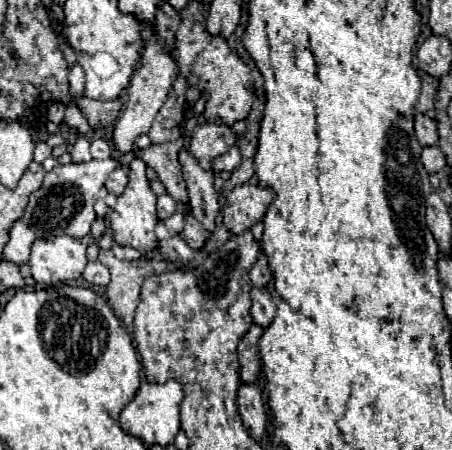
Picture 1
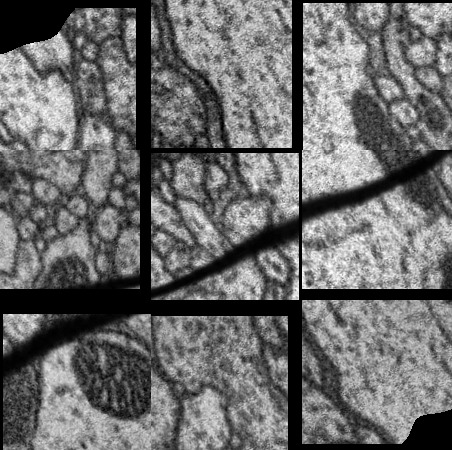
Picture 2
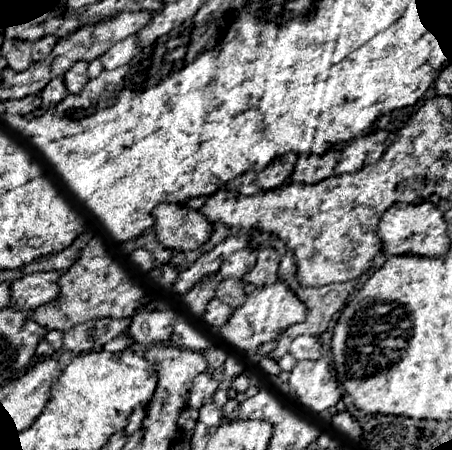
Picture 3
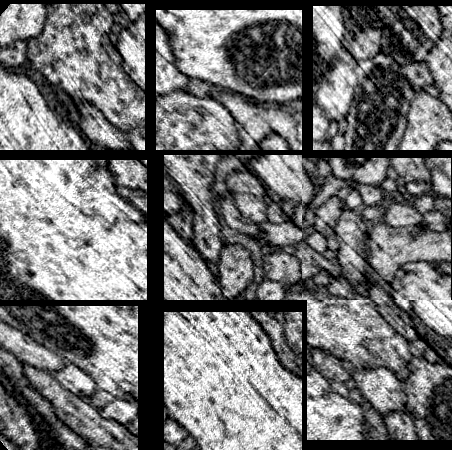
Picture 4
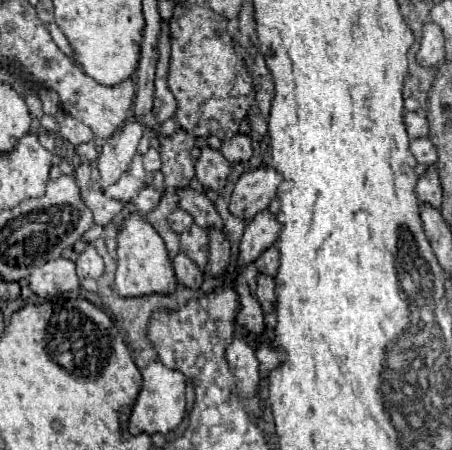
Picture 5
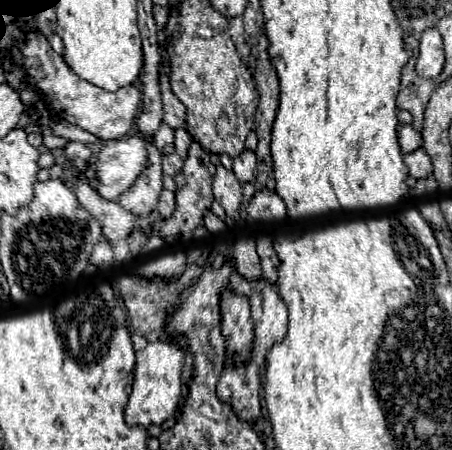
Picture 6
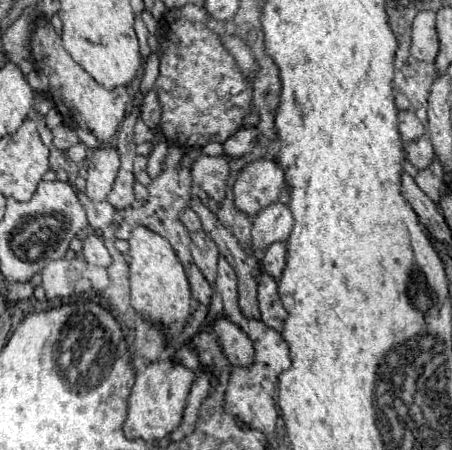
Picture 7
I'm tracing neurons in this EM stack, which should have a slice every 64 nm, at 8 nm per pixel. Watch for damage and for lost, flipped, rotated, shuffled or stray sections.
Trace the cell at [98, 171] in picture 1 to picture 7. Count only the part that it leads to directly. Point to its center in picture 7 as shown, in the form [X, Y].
[37, 231]

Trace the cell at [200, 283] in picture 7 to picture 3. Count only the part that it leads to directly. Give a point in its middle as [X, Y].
[266, 263]

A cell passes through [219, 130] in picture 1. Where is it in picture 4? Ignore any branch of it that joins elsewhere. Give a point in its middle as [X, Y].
[281, 266]

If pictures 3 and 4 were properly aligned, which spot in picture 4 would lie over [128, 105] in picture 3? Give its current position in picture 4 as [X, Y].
[122, 352]

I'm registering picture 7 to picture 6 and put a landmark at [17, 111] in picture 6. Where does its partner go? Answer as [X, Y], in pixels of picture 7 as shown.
[26, 106]

